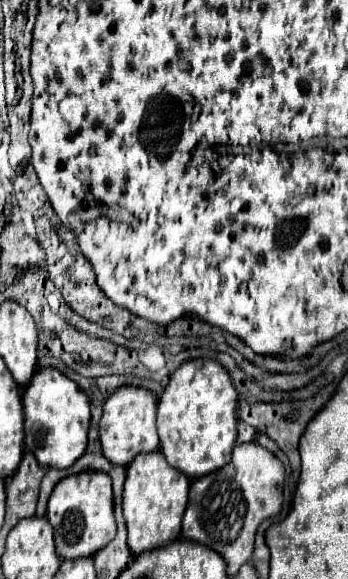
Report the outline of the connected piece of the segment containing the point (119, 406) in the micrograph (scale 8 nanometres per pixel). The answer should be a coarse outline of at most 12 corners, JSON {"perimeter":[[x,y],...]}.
{"perimeter":[[118,387],[100,419],[102,453],[126,467],[158,449],[156,395]]}

